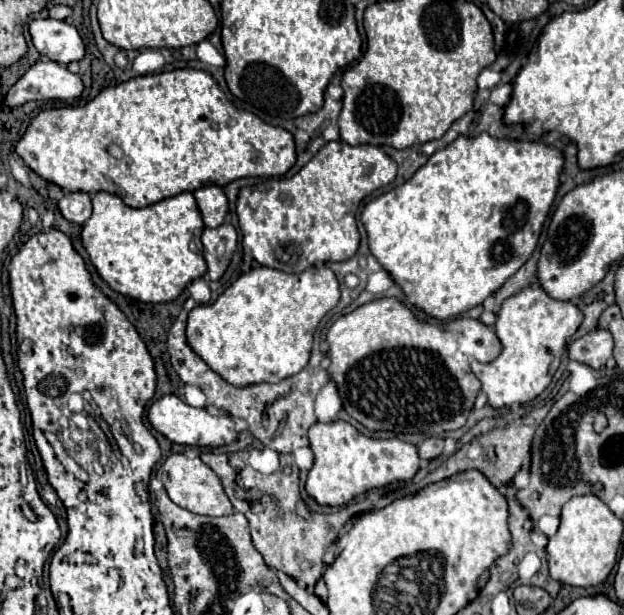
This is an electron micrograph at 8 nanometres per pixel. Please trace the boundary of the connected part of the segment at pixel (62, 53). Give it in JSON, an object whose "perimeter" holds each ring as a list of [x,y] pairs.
{"perimeter":[[[33,20],[29,24],[29,34],[37,52],[57,64],[67,66],[73,60],[79,62],[85,54],[77,28],[63,20]]]}

